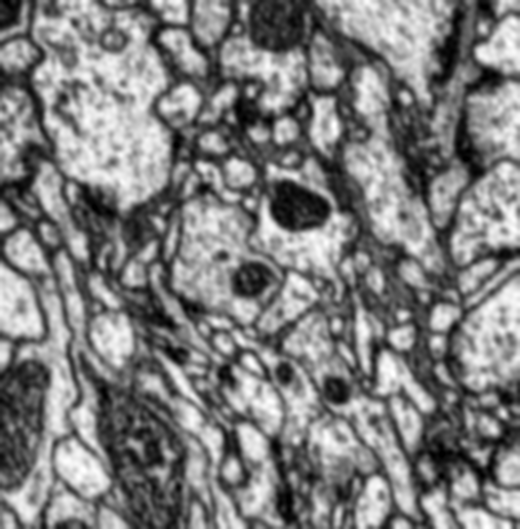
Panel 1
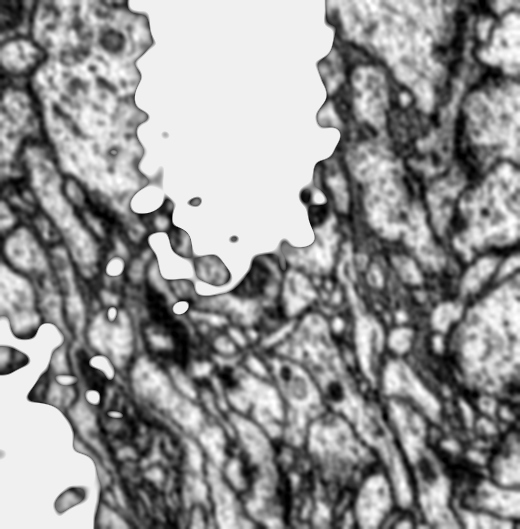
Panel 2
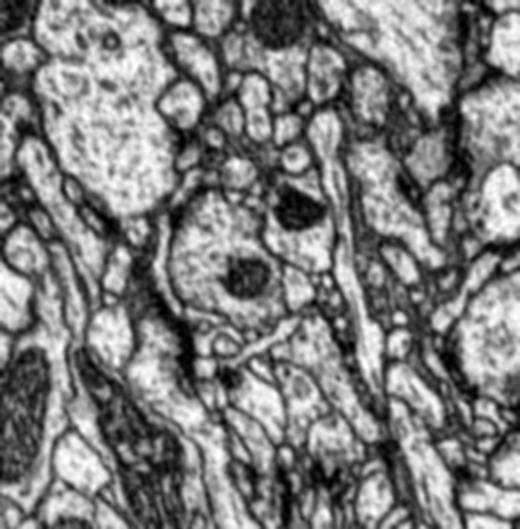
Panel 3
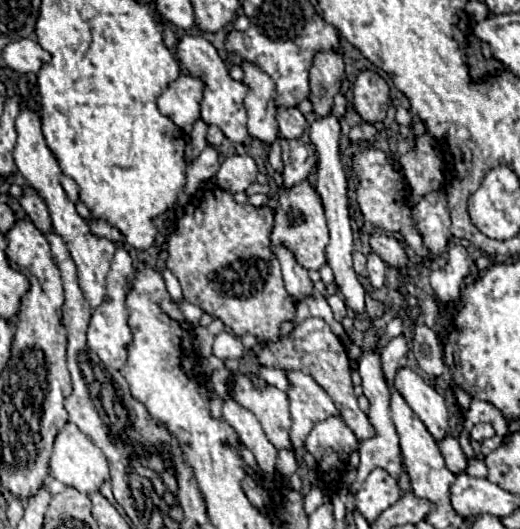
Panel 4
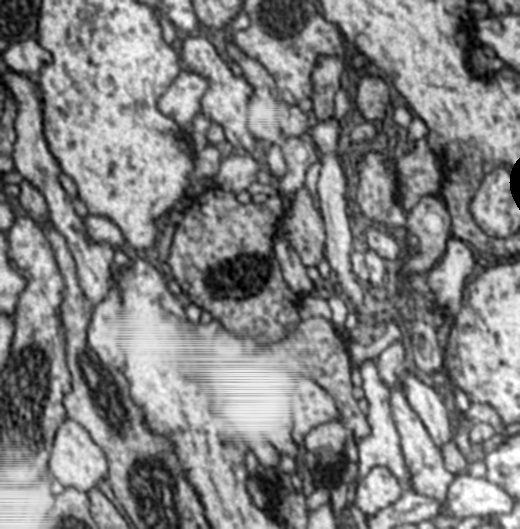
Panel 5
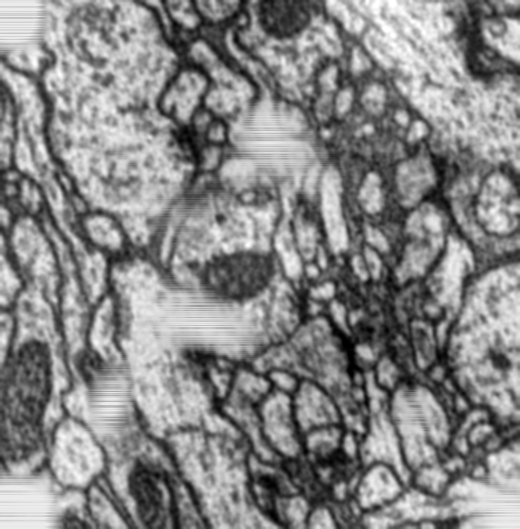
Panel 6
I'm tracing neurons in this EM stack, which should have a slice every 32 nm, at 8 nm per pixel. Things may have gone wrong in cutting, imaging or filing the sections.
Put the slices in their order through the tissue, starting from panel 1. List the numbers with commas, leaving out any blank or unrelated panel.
1, 2, 3, 4, 5, 6

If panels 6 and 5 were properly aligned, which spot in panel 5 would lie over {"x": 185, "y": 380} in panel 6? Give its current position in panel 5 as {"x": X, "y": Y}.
{"x": 185, "y": 380}

